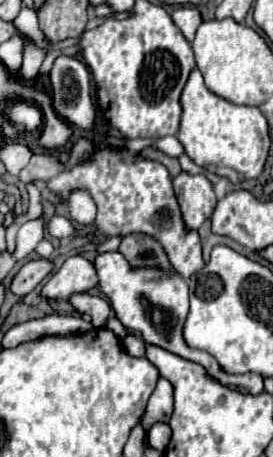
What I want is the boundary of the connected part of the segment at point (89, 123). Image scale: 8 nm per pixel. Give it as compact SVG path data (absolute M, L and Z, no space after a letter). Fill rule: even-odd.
M58 55L50 69L51 96L58 115L80 129L94 129L94 103L90 99L90 71L78 57Z

